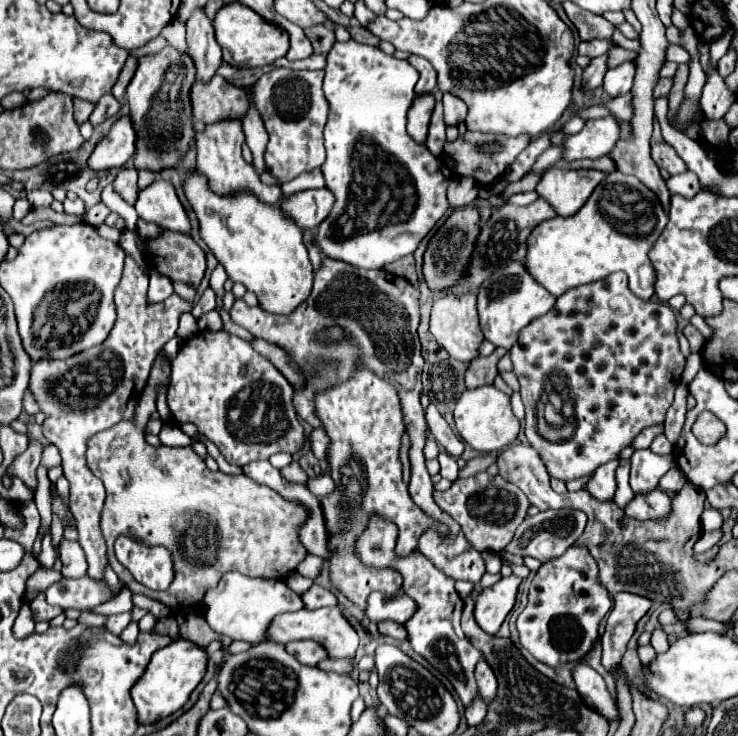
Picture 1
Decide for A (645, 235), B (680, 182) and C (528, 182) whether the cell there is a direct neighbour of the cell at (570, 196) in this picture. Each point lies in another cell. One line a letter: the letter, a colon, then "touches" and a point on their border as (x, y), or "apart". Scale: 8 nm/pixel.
A: touches (585, 201)
B: apart
C: touches (538, 182)

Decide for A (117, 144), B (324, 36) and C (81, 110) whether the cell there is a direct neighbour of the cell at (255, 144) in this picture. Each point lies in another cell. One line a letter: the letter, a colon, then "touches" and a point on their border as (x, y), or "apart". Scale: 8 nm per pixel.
A: apart
B: apart
C: apart

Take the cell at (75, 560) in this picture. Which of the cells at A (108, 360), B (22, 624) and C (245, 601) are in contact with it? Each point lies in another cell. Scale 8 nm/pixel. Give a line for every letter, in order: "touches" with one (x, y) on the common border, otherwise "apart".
A: touches (85, 556)
B: apart
C: apart

